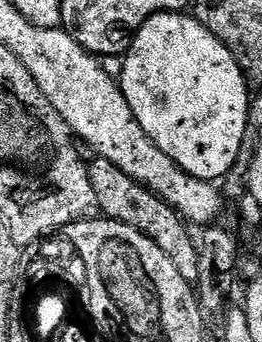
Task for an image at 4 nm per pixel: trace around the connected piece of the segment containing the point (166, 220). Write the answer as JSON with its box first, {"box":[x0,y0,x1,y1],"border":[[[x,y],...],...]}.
{"box":[88,158,197,277],"border":[[[94,158],[89,161],[88,167],[92,190],[96,190],[97,211],[105,219],[124,222],[132,226],[132,230],[156,242],[156,246],[160,246],[160,250],[164,250],[164,254],[172,258],[176,270],[180,270],[182,276],[197,277],[197,248],[189,233],[189,223],[182,219],[181,214],[172,206],[165,204],[159,196],[149,192],[140,182],[128,178],[128,174],[120,170],[120,166],[112,166],[112,162]]]}

